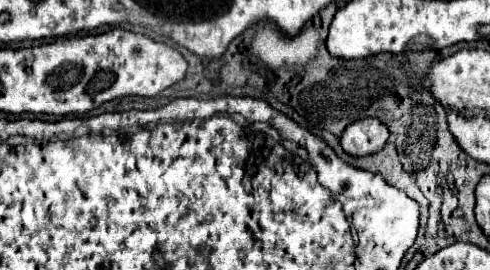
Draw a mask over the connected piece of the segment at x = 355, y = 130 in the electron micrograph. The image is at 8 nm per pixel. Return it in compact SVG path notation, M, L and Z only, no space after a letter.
M368 117L348 125L340 137L340 143L348 155L364 157L378 153L388 143L388 137L390 137L388 127L382 121Z

